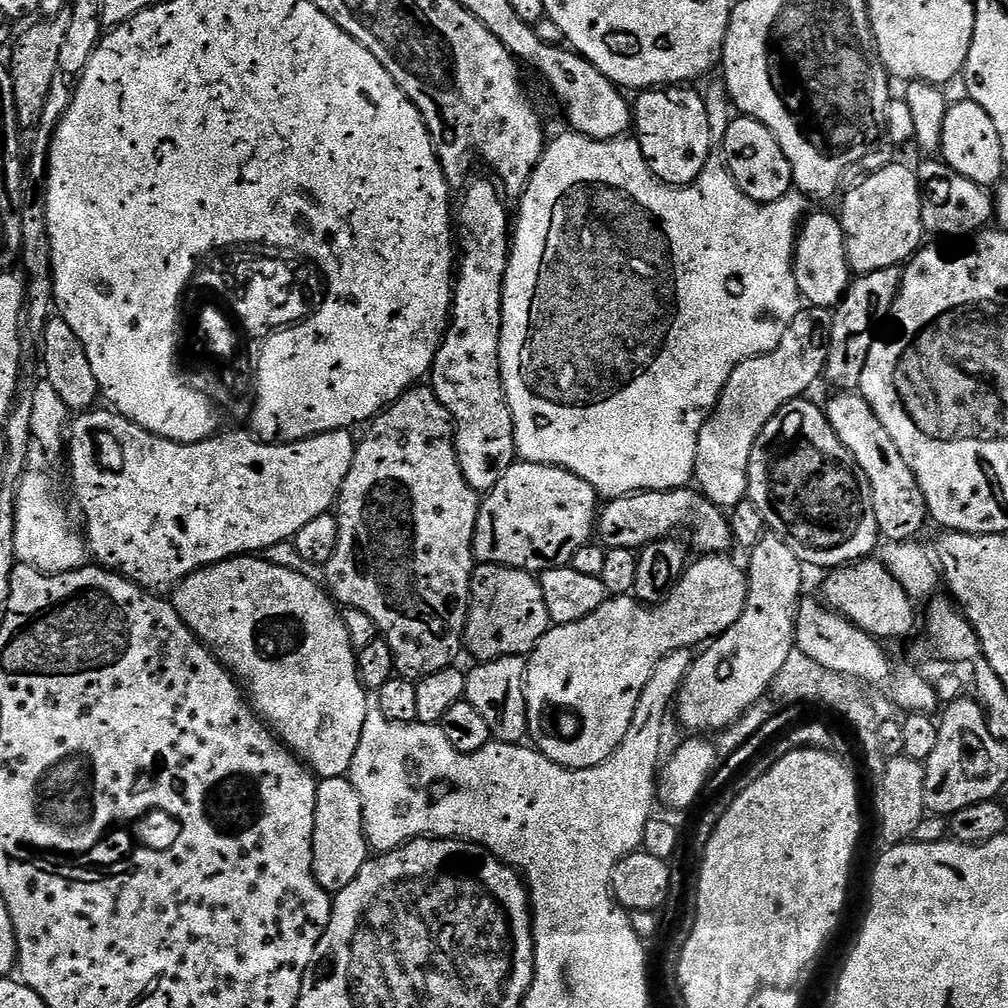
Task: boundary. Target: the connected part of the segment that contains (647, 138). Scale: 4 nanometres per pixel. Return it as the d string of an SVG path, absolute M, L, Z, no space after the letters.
M692 86L650 88L634 100L634 138L640 144L650 170L673 186L687 186L704 173L714 147L708 104Z

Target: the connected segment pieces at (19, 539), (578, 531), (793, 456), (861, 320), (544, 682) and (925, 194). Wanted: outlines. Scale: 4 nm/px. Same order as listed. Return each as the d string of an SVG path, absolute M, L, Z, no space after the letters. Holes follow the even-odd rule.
M25 471L15 485L16 490L16 559L21 564L28 564L40 572L55 574L73 572L75 568L85 567L89 563L90 553L85 533L72 525L68 512L62 501L56 497L56 488L44 472Z
M527 462L512 464L510 470L506 470L506 474L502 474L502 482L498 482L498 486L494 486L494 490L483 497L480 513L478 514L478 522L476 523L474 542L472 543L475 559L479 561L480 564L501 564L503 568L517 568L523 572L533 574L539 574L551 568L569 567L574 558L574 554L578 554L578 550L582 550L582 546L590 543L594 533L597 531L598 504L596 506L596 496L598 496L598 490L594 485L586 482L582 478L578 478L573 472L567 472L564 468L555 468L553 464L530 464Z
M808 398L795 399L783 405L770 418L766 428L762 430L761 437L754 444L753 454L750 456L747 499L752 500L754 506L758 506L767 531L773 536L782 538L782 542L786 542L786 546L790 546L790 550L794 550L794 554L798 554L801 564L805 566L813 564L816 568L824 568L823 570L835 570L844 567L845 564L855 564L858 560L871 557L875 553L872 551L876 548L876 540L881 539L878 522L874 518L874 498L866 474L862 474L862 470L858 466L858 462L854 462L850 450L846 450L846 446L842 446L838 434L832 429L832 423L828 421L827 411L821 405L819 408L818 405L811 404Z
M899 267L883 268L857 275L848 285L847 294L832 313L833 337L830 338L829 360L823 372L823 379L829 380L833 389L842 392L856 392L859 389L866 358L870 358L870 346L878 335L876 327L889 319L903 277Z
M704 554L699 557L700 561L689 563L688 569L684 572L684 577L678 582L678 586L666 598L664 604L653 604L651 606L640 603L631 595L618 596L605 599L594 614L586 614L573 624L558 624L549 627L548 633L536 643L536 649L527 657L528 661L528 689L526 690L526 702L528 703L528 736L536 751L541 752L546 758L550 758L555 764L560 764L564 768L593 768L602 762L606 762L616 753L616 748L624 741L626 734L632 725L634 710L638 710L638 702L642 698L642 690L646 690L646 682L650 682L650 674L658 666L658 662L665 660L672 652L683 652L695 649L695 644L699 646L707 645L709 642L721 636L742 614L746 606L748 597L748 573L743 567L740 568L731 560L728 554Z
M932 158L925 160L928 161L917 166L916 173L920 182L920 201L923 204L922 222L927 235L964 238L975 235L991 223L995 205L991 195L985 193L987 191L983 185L970 182L942 160L937 162L932 161L935 160ZM988 222L989 224L986 224Z

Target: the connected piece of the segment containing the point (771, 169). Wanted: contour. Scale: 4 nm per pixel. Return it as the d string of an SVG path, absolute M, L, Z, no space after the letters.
M743 114L735 118L729 122L722 141L728 172L751 200L760 204L781 200L794 188L790 158L786 158L778 138L765 124Z

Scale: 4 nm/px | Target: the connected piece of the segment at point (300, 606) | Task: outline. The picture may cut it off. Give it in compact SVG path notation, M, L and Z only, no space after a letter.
M256 554L234 556L230 560L211 564L208 568L199 568L197 572L186 577L182 583L176 585L171 593L170 602L178 610L178 614L186 622L188 629L212 649L216 659L236 677L237 681L242 682L257 713L267 721L272 731L300 757L301 761L317 777L329 780L339 776L347 777L352 771L354 754L358 750L358 742L362 738L366 714L370 707L370 701L368 701L370 696L364 683L360 681L358 652L357 649L352 647L352 639L344 625L341 609L334 603L333 597L321 585L320 589L312 579L311 575L303 576L294 570L274 566L269 560L265 560Z

